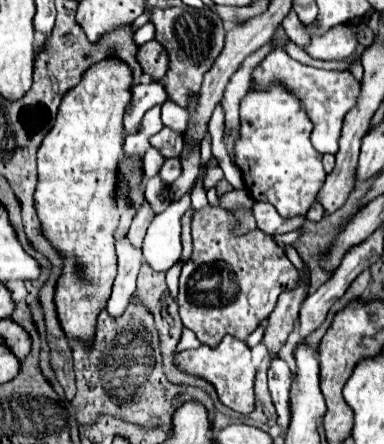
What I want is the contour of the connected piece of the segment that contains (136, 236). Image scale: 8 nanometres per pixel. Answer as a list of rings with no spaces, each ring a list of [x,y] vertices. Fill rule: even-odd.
[[[144,198],[144,202],[136,208],[136,216],[134,216],[132,226],[130,226],[130,232],[128,232],[130,242],[132,242],[136,248],[142,246],[142,240],[144,240],[146,228],[148,228],[148,224],[154,220],[154,216],[156,216],[156,214],[152,214],[152,208],[148,206],[148,200]]]

